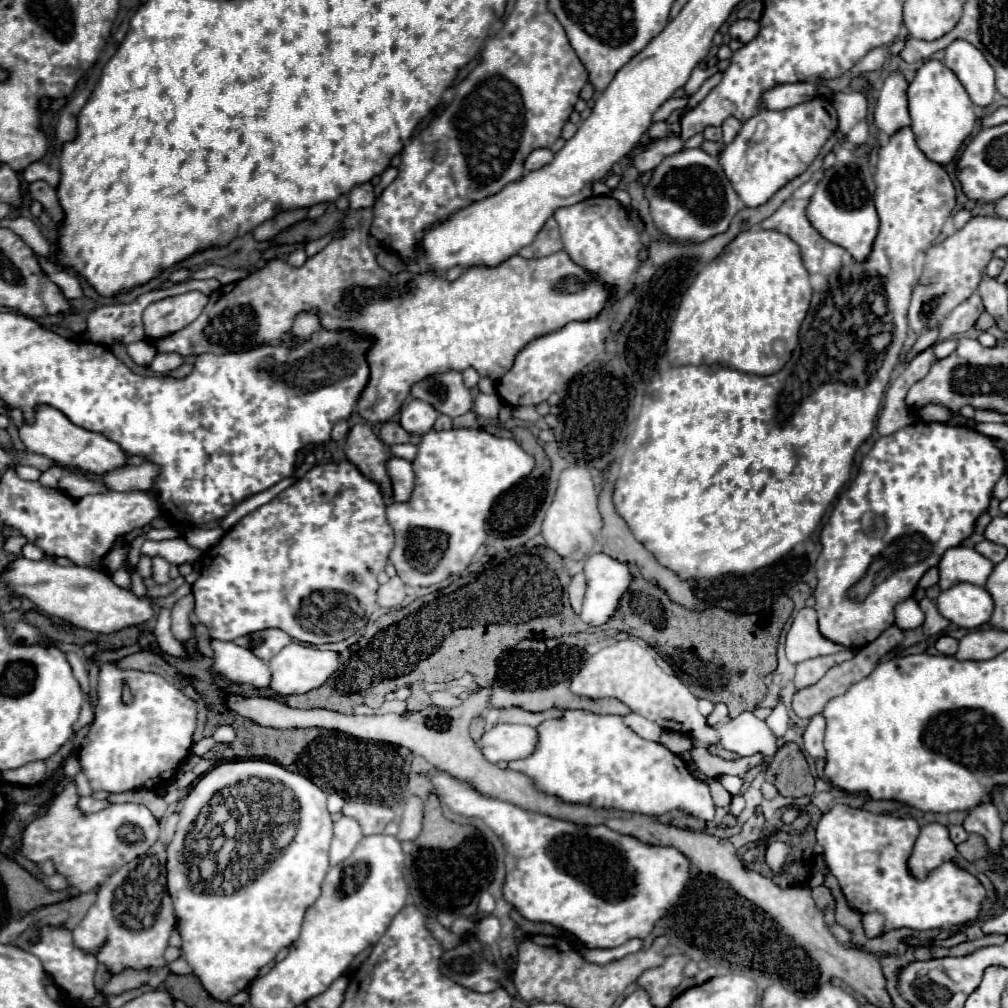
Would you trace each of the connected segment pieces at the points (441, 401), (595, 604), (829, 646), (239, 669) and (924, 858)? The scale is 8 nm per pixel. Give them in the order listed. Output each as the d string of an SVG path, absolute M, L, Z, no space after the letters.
M456 370L442 372L428 376L420 382L416 382L410 390L414 398L426 400L432 404L438 412L456 418L472 410L472 394L462 382L462 374Z
M594 552L586 558L584 576L586 576L588 588L586 588L586 594L584 594L584 604L582 604L580 618L590 626L602 626L616 614L616 610L620 606L620 600L622 600L622 596L626 594L626 590L632 582L632 574L630 574L626 562L614 560L604 552Z
M802 608L796 614L786 636L786 656L792 664L800 664L816 656L836 654L840 650L846 650L846 648L820 634L814 608Z
M212 640L214 664L212 670L234 684L250 684L254 688L266 688L270 684L270 670L264 660L258 660L248 648L234 642Z
M938 822L926 824L920 828L920 836L914 844L914 852L910 856L910 872L914 872L914 876L926 876L930 868L938 868L938 864L956 856L958 850L950 840L948 828Z

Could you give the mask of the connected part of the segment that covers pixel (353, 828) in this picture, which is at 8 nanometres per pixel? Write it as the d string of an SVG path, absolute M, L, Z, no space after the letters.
M342 812L342 818L334 824L334 838L332 838L332 846L330 846L330 864L336 866L342 860L346 860L362 838L364 838L364 834L362 834L358 822Z

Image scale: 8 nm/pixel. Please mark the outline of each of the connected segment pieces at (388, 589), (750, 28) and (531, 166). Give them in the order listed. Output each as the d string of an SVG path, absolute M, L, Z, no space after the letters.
M398 576L390 578L378 590L378 604L384 608L396 608L402 604L404 598L406 598L406 584Z
M736 20L732 26L730 26L730 36L732 38L736 38L736 40L740 40L740 42L750 42L750 40L754 40L756 38L756 34L758 34L758 22L754 22L754 20Z
M538 148L538 150L534 150L534 152L526 158L524 172L534 172L534 170L540 170L540 168L542 168L542 166L546 166L552 158L554 158L554 154L552 154L548 148Z

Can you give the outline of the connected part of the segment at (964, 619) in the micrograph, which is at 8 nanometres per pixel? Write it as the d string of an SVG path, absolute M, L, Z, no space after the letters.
M956 584L938 596L938 612L960 628L978 628L992 616L992 596L976 584Z

